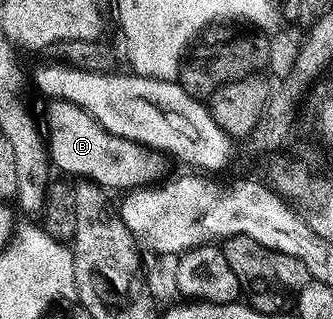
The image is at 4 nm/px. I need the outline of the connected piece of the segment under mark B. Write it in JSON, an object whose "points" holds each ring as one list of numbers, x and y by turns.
{"points":[[52,100,48,105,45,140,51,164,58,172,60,169,63,173,73,173,79,177,77,179,86,179,107,191,130,191,164,180,165,174,159,170,159,164,165,157,159,150,148,149,105,131,105,127,98,125,84,109,72,102]]}

